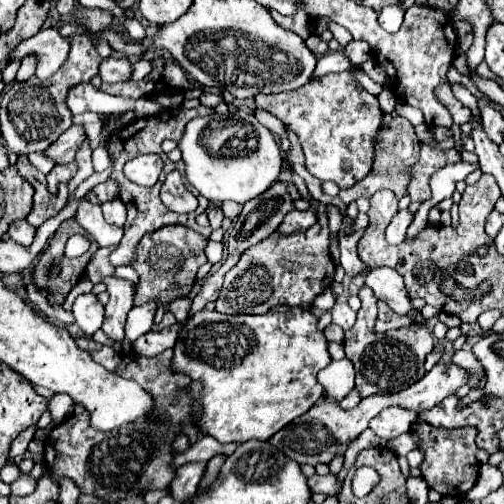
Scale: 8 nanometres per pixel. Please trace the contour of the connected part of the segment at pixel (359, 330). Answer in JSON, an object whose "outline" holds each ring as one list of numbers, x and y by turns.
{"outline":[[361,287,357,297,361,299,361,309,357,313,355,325,345,331,345,357,355,367,355,389,361,397,377,395,377,393,393,393,403,391,405,387,413,385,425,375,423,363,427,353,433,349,435,341,427,327,415,327,415,323,409,329,397,329,387,333,375,333,375,321,377,321,377,297,369,287]]}

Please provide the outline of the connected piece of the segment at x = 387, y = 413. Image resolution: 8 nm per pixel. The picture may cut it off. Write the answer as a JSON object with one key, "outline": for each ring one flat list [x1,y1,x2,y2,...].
{"outline":[[389,407,383,409,371,423,369,427,373,429,373,433,381,439,395,439,401,433,407,433,415,421,417,413,409,411,409,409,401,409,401,407]]}

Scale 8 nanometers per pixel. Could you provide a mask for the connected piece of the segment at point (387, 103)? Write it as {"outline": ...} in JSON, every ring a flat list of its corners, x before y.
{"outline":[[383,89,383,93,377,97,379,103,381,103,381,109,383,113,391,113,395,109,395,95,391,89]]}

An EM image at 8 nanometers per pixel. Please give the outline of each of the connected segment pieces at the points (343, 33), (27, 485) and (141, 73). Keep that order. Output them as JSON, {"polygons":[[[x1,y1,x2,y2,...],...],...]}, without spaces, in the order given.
{"polygons":[[[326,18,328,29,333,33,333,37,339,42,342,47,345,47,353,38,351,34,340,25]],[[21,475,17,481,11,483,13,495,29,495,35,491,35,487,37,487,37,479,31,475]],[[139,59,139,61,135,61,135,63,133,63,133,77,131,77,131,81,139,81,139,79,143,79,145,75,151,73,151,69,153,69,153,63,151,63,151,61,147,61,147,59]]]}

